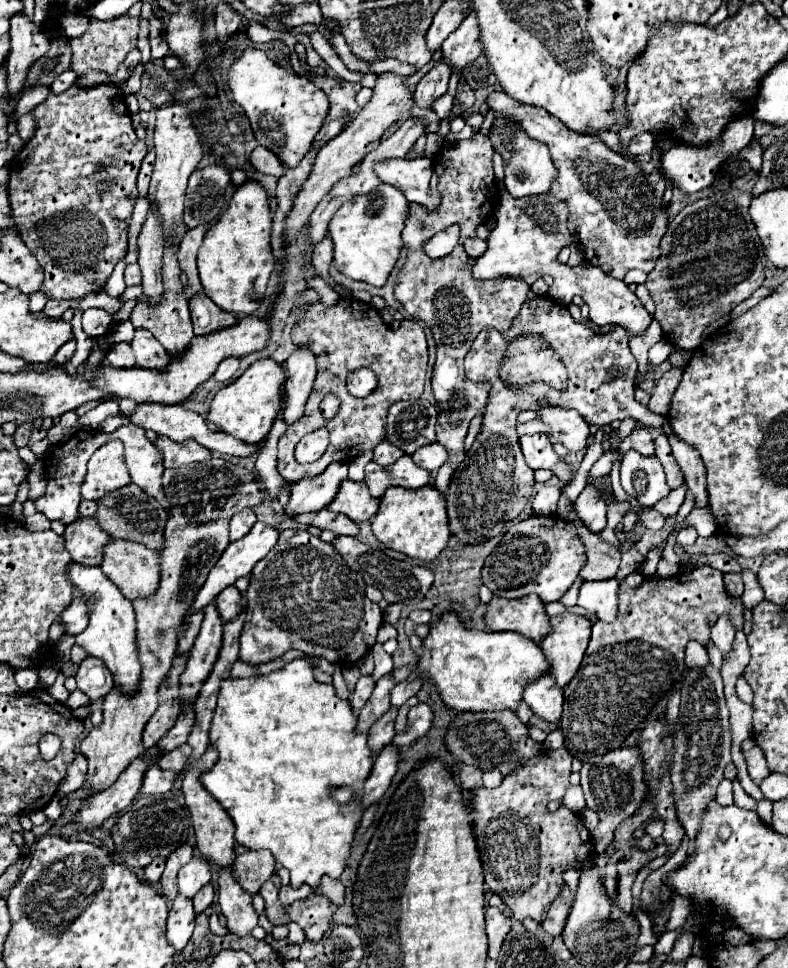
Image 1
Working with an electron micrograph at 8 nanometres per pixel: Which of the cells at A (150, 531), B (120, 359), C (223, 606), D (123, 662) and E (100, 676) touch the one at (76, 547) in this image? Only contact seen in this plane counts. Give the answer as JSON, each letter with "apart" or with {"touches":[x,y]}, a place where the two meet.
{"A":{"touches":[100,527]},"B":"apart","C":"apart","D":{"touches":[85,564]},"E":"apart"}

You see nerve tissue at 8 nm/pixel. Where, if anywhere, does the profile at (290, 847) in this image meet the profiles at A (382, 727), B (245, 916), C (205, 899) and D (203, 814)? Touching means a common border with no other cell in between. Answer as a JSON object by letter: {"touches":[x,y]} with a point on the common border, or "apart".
{"A":{"touches":[368,747]},"B":"apart","C":"apart","D":{"touches":[213,796]}}

